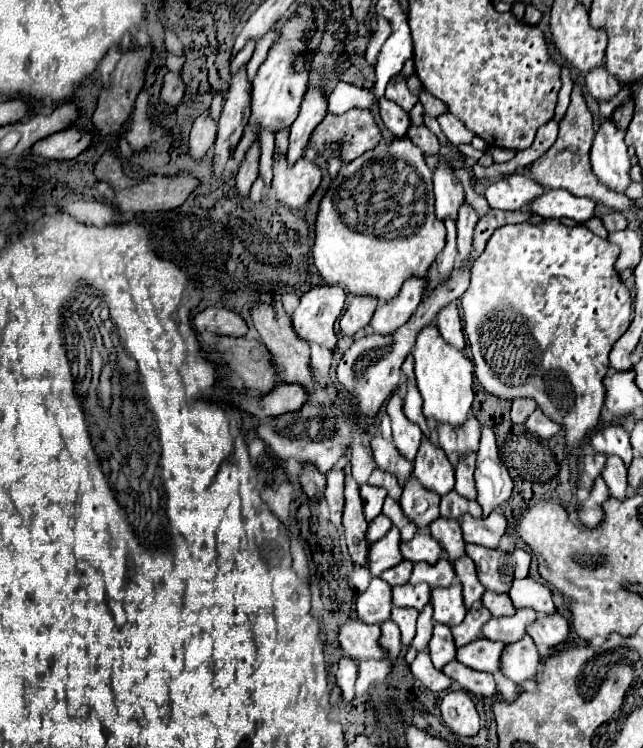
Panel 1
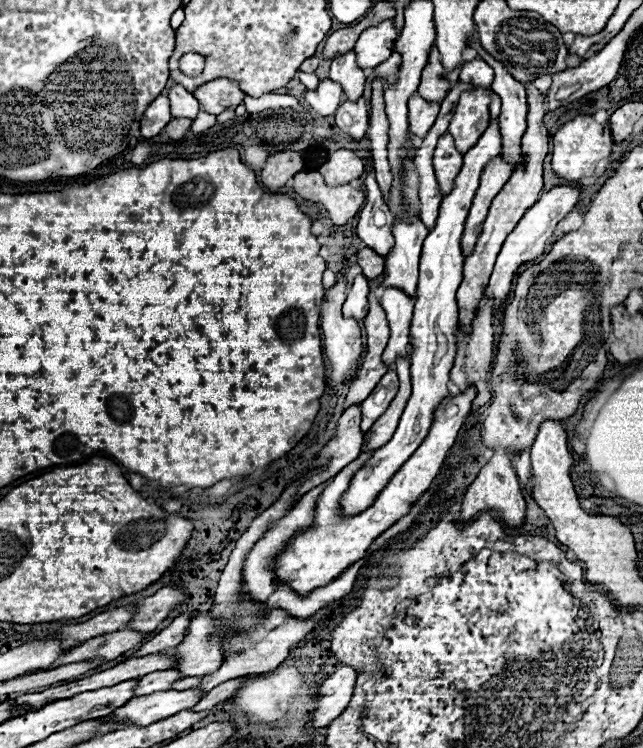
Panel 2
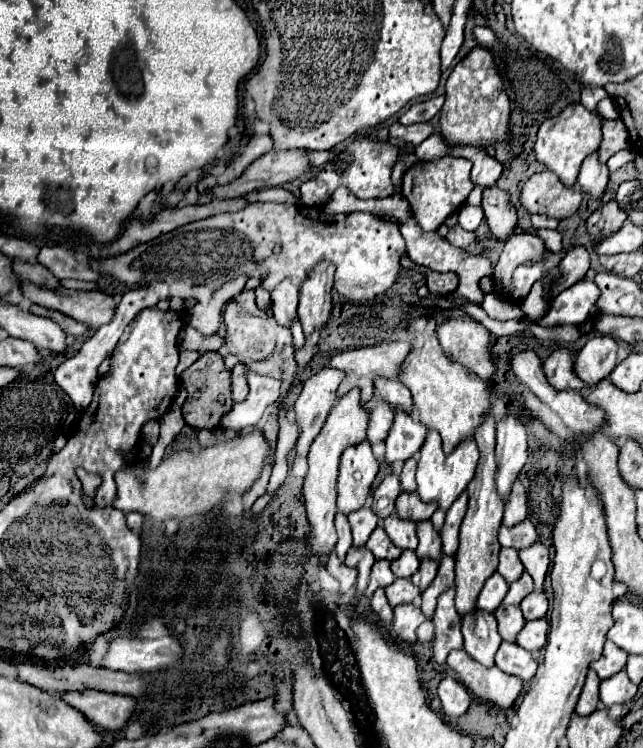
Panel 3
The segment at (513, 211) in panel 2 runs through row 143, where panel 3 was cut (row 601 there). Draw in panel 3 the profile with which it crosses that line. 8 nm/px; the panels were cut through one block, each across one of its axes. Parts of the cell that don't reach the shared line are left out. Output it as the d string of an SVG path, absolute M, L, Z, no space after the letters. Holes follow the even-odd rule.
M532 592L532 594L528 594L520 602L520 608L522 608L526 620L538 620L538 618L546 616L546 612L548 612L548 600L546 600L546 596L542 592L540 594Z

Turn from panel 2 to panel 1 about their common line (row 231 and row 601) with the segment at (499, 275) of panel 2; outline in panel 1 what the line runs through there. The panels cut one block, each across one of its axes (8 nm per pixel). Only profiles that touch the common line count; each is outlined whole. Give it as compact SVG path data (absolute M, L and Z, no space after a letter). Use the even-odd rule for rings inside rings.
M532 578L516 580L508 594L510 594L516 608L532 608L540 616L556 614L556 606L554 606L550 588L544 586L544 584L534 582Z

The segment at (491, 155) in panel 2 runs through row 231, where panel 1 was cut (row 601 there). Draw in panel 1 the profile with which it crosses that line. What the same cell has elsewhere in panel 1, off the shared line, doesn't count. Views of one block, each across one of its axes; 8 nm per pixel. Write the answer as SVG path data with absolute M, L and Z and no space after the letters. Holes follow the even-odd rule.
M454 582L448 588L434 588L430 602L434 606L434 618L440 618L440 620L436 620L440 624L458 626L466 616L460 582Z

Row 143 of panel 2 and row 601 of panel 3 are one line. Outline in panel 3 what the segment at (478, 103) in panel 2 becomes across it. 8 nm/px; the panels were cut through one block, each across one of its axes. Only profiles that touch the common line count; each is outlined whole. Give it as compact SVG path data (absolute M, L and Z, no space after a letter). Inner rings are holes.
M492 414L484 418L484 424L476 430L474 440L478 442L480 448L480 460L476 468L474 480L468 484L468 512L464 516L464 522L460 526L460 546L458 552L454 554L456 560L456 610L460 616L472 614L476 610L476 598L488 580L496 572L498 566L498 552L500 552L500 542L498 542L498 530L502 526L502 512L504 512L504 502L500 502L500 496L496 494L494 488L494 472L496 472L496 462L494 462L494 434L496 434L496 424Z

